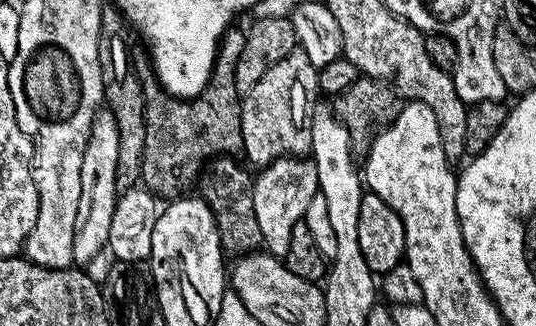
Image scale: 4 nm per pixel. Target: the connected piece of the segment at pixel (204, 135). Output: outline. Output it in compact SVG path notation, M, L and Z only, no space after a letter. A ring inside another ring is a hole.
M228 28L215 56L215 68L207 87L195 98L175 98L155 76L146 57L136 57L133 69L143 84L145 100L145 152L142 185L159 200L186 195L198 183L206 165L216 156L227 156L243 149L241 136L241 95L237 92L237 59L245 49L246 29Z

